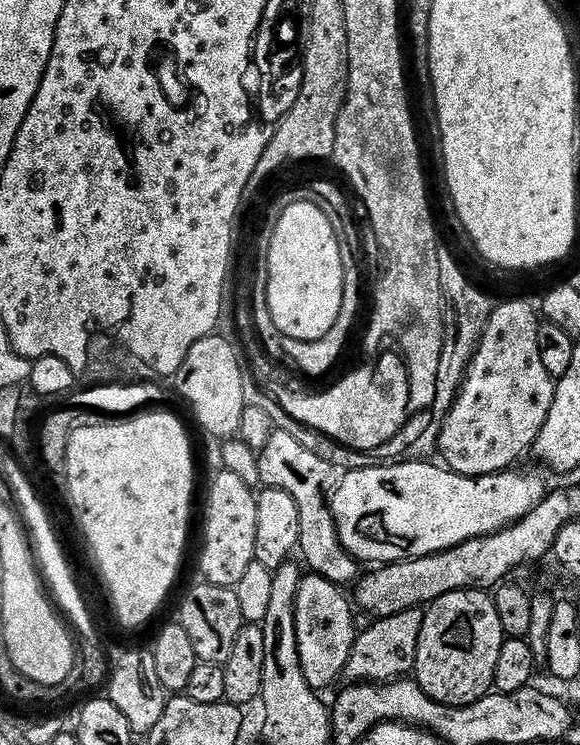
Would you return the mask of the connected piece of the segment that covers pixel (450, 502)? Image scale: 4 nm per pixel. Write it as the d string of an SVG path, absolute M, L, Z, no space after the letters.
M396 464L393 468L360 468L357 472L348 472L344 477L339 477L334 491L330 496L332 505L332 517L336 523L336 534L340 545L352 556L353 560L361 565L383 566L386 564L400 564L404 560L417 560L423 556L433 556L439 552L446 552L464 542L478 540L483 536L493 536L504 528L517 524L526 514L530 514L541 504L546 495L544 480L535 476L532 472L516 472L517 470L505 470L494 476L460 476L456 472L449 472L447 467L435 468L432 464Z

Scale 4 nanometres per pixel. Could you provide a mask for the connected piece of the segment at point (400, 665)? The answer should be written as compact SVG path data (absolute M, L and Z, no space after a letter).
M411 608L402 614L386 616L372 622L368 629L361 631L356 637L354 646L350 650L350 658L344 667L343 679L353 685L368 684L384 686L393 680L407 677L415 669L416 655L418 654L418 638L424 621L424 608Z

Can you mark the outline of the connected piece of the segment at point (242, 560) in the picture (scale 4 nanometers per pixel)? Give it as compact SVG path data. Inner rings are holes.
M223 470L208 488L208 509L204 512L204 545L200 548L200 572L203 583L219 588L235 589L242 574L250 570L256 559L258 534L257 493L248 488L242 478Z

